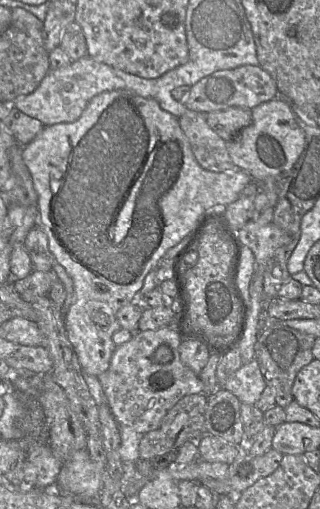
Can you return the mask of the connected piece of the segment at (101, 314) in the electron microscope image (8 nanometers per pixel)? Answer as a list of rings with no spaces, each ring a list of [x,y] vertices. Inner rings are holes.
[[[128,90],[106,91],[94,96],[75,122],[44,126],[34,139],[23,147],[22,158],[31,174],[33,186],[38,195],[37,226],[47,235],[49,249],[56,262],[66,269],[74,284],[74,302],[65,315],[68,338],[77,354],[83,372],[97,377],[108,369],[112,354],[116,349],[112,336],[121,328],[116,317],[118,310],[134,299],[138,299],[139,291],[147,274],[151,270],[157,269],[159,261],[169,249],[190,234],[203,214],[233,203],[243,189],[253,181],[251,176],[242,170],[212,172],[203,169],[192,152],[190,143],[179,125],[178,118],[163,110],[156,100],[141,97]]]

